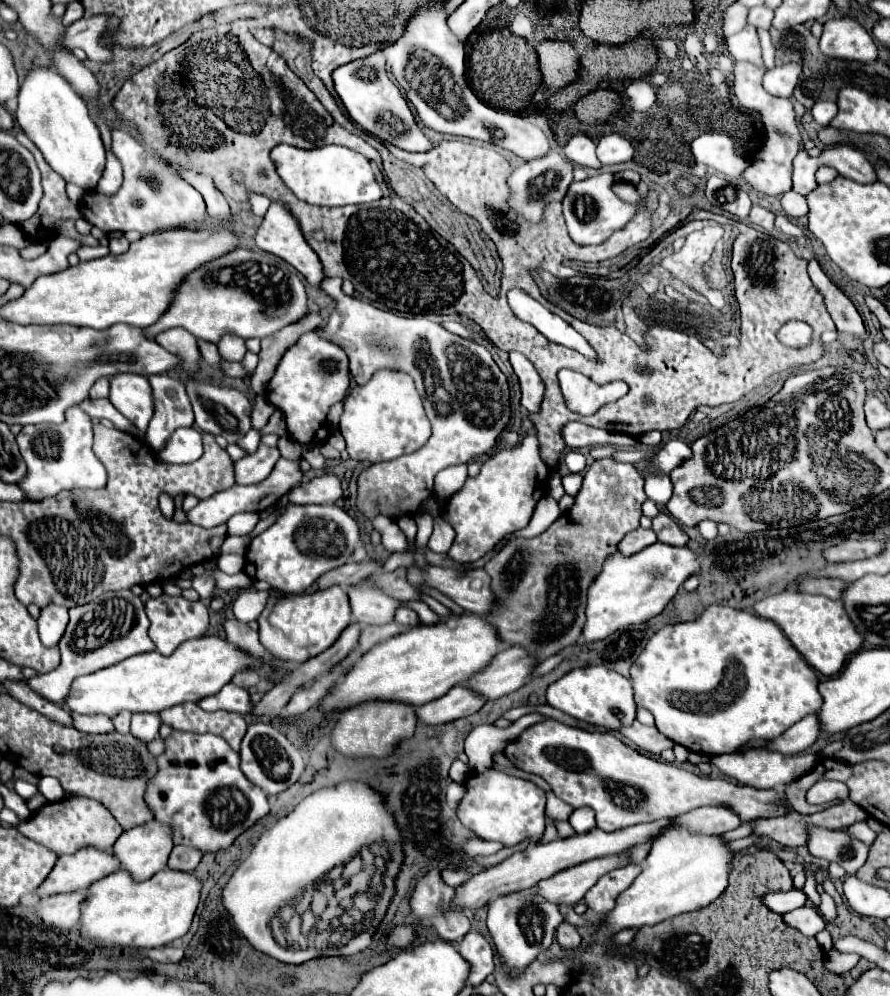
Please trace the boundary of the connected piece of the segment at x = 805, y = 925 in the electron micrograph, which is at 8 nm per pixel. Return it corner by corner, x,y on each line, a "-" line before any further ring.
804,905
804,907
798,907
798,909
792,909
788,913
782,915
786,919
788,925
792,925
794,929
798,929
802,935
816,935
818,931
822,931
826,927
826,921
824,917
816,911
816,907
812,905

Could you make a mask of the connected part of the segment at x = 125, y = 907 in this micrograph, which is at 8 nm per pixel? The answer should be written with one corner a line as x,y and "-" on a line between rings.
118,869
86,891
80,915
82,939
104,947
152,949
168,945
188,933
200,901
200,889
202,881
186,871
162,869
146,881
134,881
124,869

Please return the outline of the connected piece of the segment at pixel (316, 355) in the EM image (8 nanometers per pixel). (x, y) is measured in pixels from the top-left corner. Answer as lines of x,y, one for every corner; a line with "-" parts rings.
308,331
282,355
268,385
268,401
284,413
290,439
302,445
320,445
330,435
326,413
334,403
344,401
348,387
350,371
346,353
338,345
318,337
316,331

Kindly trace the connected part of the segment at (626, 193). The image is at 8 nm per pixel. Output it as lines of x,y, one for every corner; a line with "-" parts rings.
620,181
620,183
614,183
614,185
612,185
612,189
614,189
614,193
616,193
618,197
622,197
626,203
638,205
638,201
642,201
640,193
638,193
638,191
636,191
636,187
634,187
634,185
630,185
630,183

